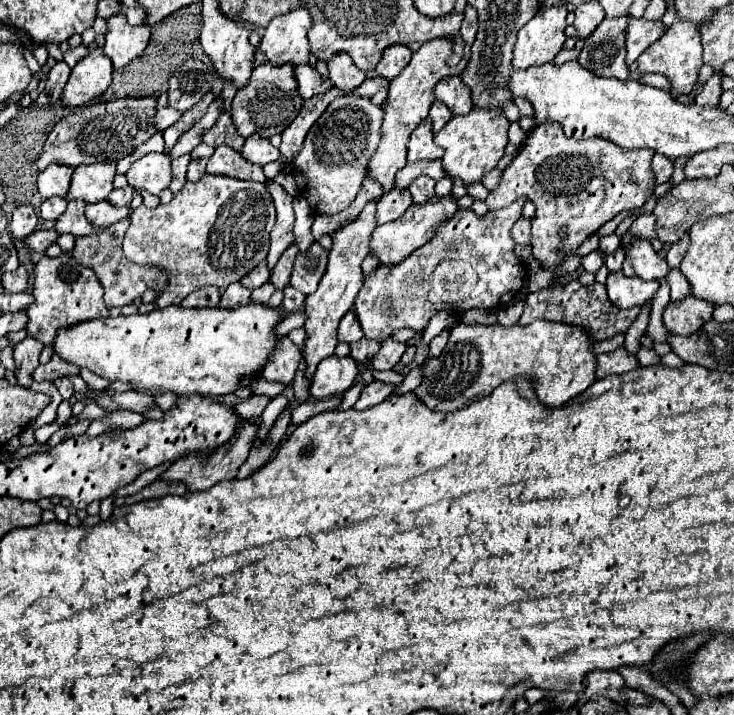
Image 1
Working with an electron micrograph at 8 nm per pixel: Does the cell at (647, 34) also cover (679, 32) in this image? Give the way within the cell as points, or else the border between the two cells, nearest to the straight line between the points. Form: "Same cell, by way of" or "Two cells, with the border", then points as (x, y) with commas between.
Two cells, with the border (637, 61), (639, 56), (649, 46), (652, 46), (659, 38), (665, 35), (668, 28)

